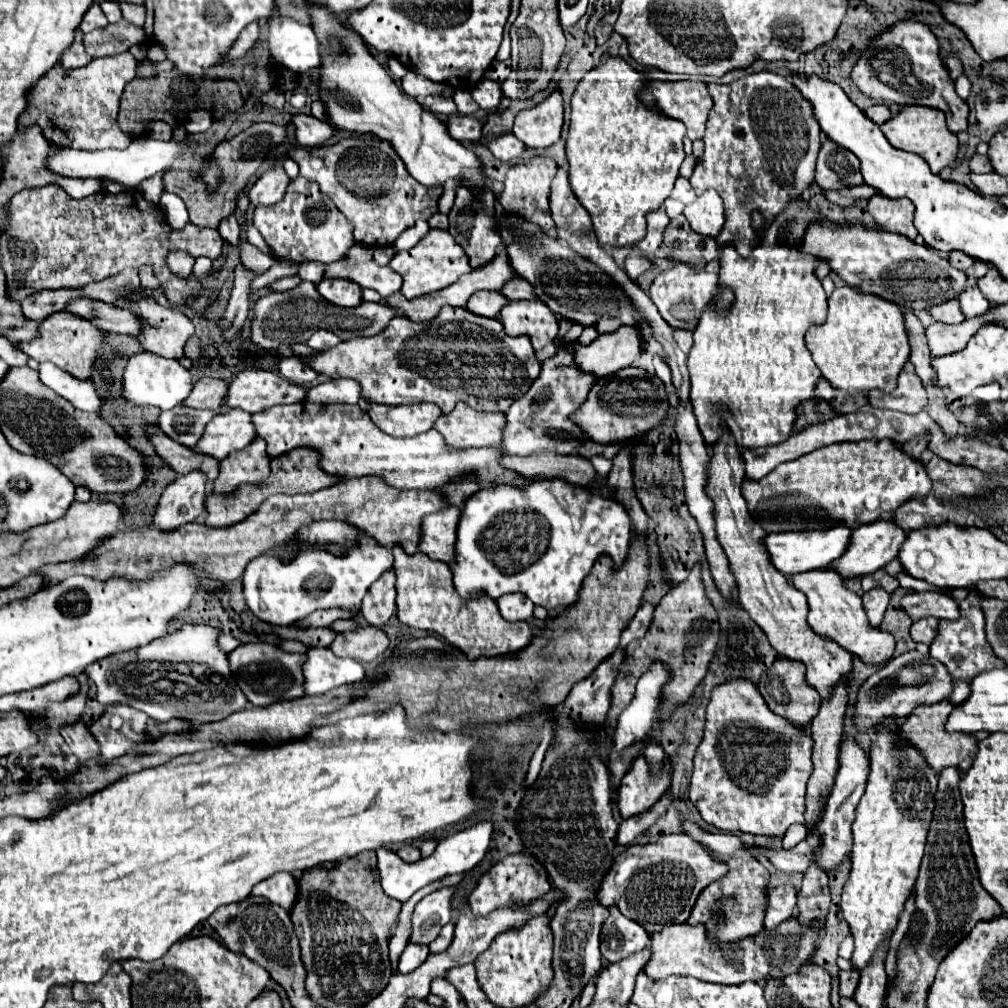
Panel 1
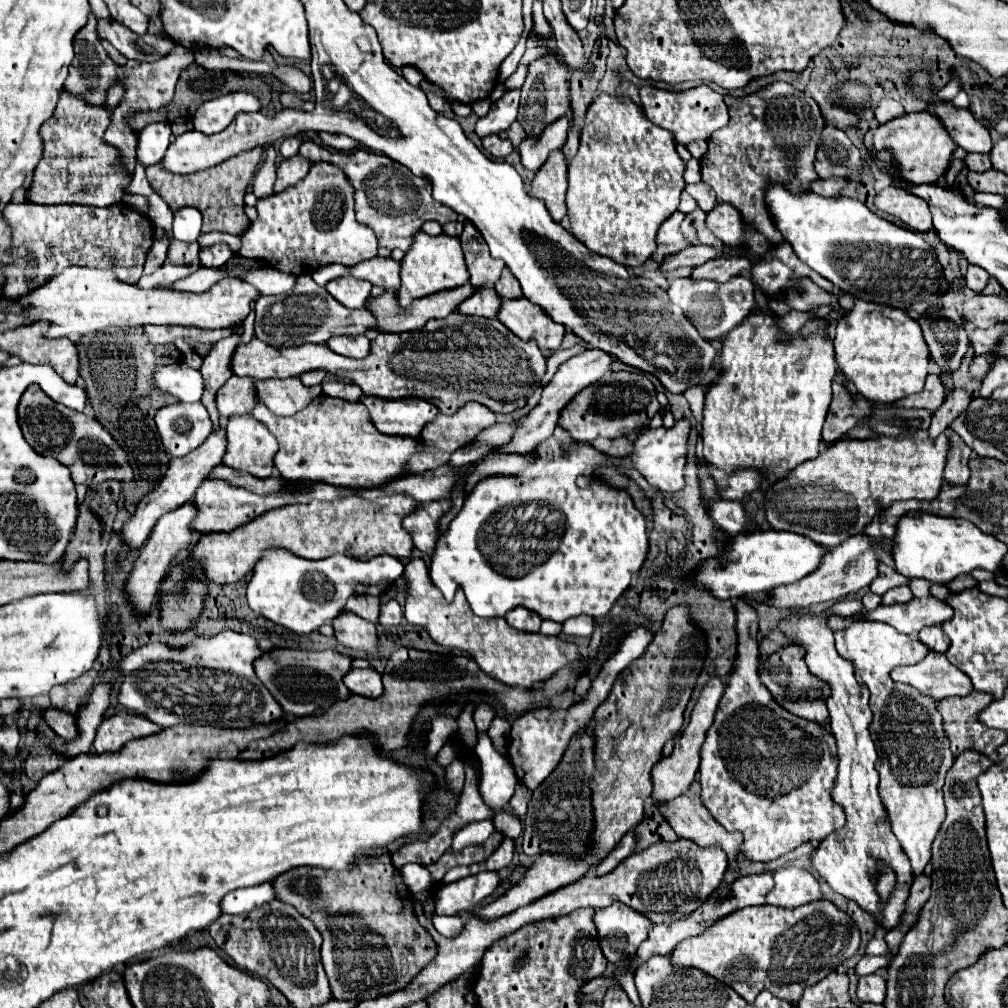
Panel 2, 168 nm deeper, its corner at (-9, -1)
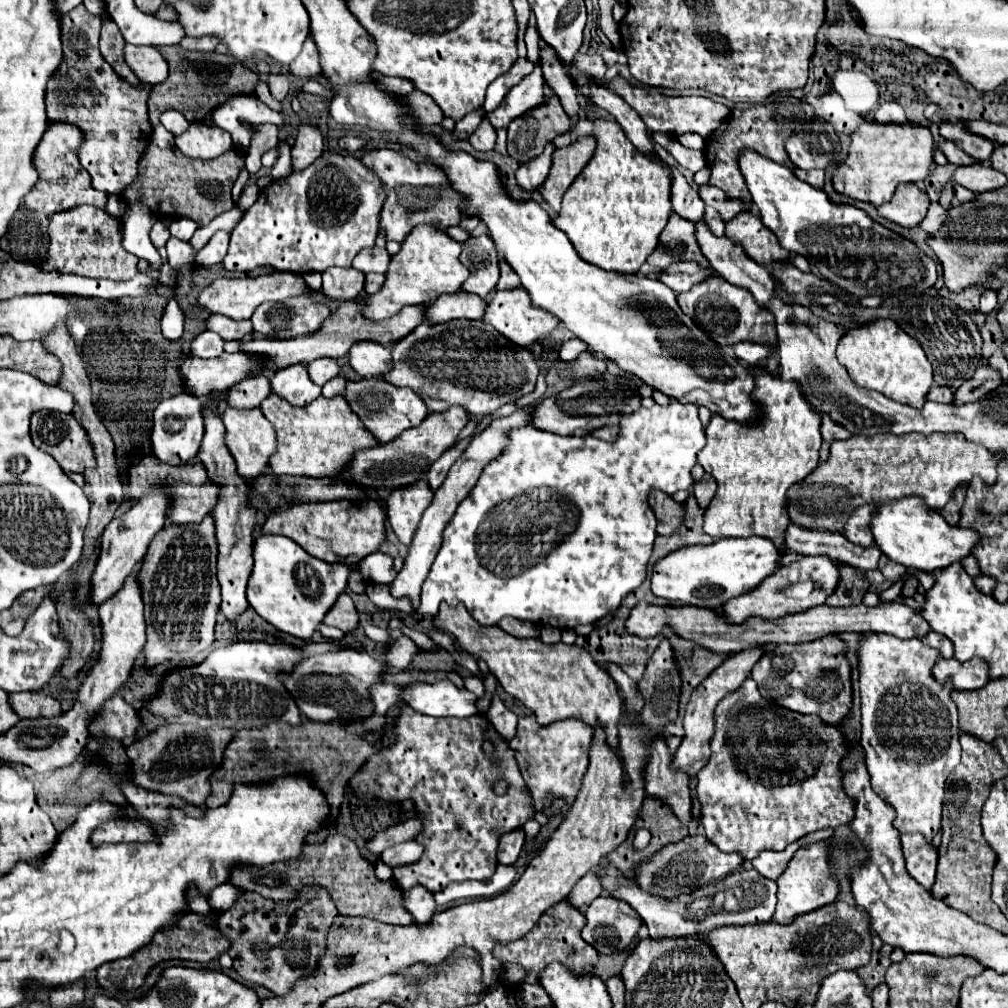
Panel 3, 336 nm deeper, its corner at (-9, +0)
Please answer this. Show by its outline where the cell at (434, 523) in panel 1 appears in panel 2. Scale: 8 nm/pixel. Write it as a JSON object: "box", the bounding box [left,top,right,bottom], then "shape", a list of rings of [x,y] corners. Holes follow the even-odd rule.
{"box":[403,498,451,556],"shape":[[[449,498],[431,502],[427,506],[419,506],[411,516],[403,520],[403,526],[411,532],[415,540],[415,548],[421,550],[423,554],[431,556],[431,552],[435,552],[435,544],[443,534],[439,532],[439,516],[443,516],[443,512],[447,512],[449,506],[451,506]]]}

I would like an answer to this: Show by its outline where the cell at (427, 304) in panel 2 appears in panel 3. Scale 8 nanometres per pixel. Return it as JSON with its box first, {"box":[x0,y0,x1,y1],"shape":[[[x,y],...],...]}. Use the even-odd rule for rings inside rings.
{"box":[239,299,423,371],"shape":[[[353,299],[347,303],[339,303],[335,311],[331,311],[327,323],[323,323],[319,327],[319,331],[311,333],[311,335],[301,335],[301,337],[291,337],[291,339],[269,339],[269,337],[261,337],[261,339],[251,339],[247,343],[241,343],[239,351],[243,353],[251,353],[251,355],[267,355],[267,359],[271,361],[271,371],[279,371],[285,369],[289,365],[295,363],[311,363],[317,357],[345,357],[351,343],[357,341],[373,341],[379,343],[383,347],[391,347],[395,341],[407,337],[419,323],[423,323],[423,305],[415,305],[415,307],[403,307],[395,317],[385,319],[385,321],[371,321],[365,319],[361,315],[361,307],[359,303],[355,303]]]}

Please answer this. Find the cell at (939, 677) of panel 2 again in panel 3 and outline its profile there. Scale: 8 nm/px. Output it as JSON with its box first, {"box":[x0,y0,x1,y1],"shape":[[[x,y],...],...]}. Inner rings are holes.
{"box":[933,659,989,689],"shape":[[[941,659],[933,669],[933,677],[941,683],[951,681],[955,689],[981,689],[989,683],[987,663],[983,663],[983,659],[969,659],[967,663]]]}

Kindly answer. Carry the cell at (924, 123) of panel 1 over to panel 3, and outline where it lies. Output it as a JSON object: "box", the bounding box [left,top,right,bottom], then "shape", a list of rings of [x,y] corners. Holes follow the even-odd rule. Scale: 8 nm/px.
{"box":[833,123,933,207],"shape":[[[863,123],[851,135],[851,147],[843,165],[833,169],[833,187],[837,193],[873,207],[887,203],[897,185],[923,181],[933,169],[933,137],[921,125],[879,125]]]}

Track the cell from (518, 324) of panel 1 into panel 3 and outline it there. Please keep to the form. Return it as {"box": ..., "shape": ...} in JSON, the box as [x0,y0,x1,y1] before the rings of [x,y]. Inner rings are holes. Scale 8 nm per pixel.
{"box":[483,287,559,347],"shape":[[[523,287],[509,289],[509,291],[495,291],[491,301],[487,303],[483,321],[487,325],[495,327],[505,339],[511,339],[519,347],[537,343],[541,339],[541,335],[551,333],[559,323],[559,319],[555,319],[553,315],[547,315],[547,311],[535,311],[535,307],[531,307],[531,301],[527,299],[527,291],[523,291]]]}

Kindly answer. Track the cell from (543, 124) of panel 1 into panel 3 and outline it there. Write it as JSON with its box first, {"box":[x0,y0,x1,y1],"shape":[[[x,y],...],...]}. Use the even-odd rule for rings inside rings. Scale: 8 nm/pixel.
{"box":[515,145,555,191],"shape":[[[547,145],[547,149],[537,157],[537,159],[531,159],[529,163],[523,163],[519,167],[519,171],[515,173],[515,179],[517,179],[517,185],[523,189],[523,191],[537,191],[543,181],[547,179],[549,175],[549,169],[551,169],[551,155],[553,155],[555,147],[553,145]]]}

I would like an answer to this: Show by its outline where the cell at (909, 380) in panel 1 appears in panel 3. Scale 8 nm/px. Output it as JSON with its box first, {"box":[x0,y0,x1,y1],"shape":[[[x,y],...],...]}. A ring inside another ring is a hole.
{"box":[927,387,953,403],"shape":[[[931,387],[929,395],[927,395],[929,401],[937,401],[937,403],[953,403],[953,391],[949,391],[947,387]]]}

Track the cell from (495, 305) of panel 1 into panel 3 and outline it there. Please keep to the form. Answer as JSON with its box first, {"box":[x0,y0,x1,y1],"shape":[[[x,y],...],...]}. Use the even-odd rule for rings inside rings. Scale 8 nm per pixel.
{"box":[425,291,485,325],"shape":[[[457,291],[451,295],[439,295],[425,307],[425,321],[431,325],[451,319],[481,319],[485,313],[485,301],[479,295]]]}

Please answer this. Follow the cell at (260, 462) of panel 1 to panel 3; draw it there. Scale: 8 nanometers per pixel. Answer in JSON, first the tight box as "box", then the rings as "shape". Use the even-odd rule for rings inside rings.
{"box":[221,407,277,479],"shape":[[[227,407],[221,419],[225,425],[225,445],[237,463],[239,475],[243,479],[253,479],[253,477],[263,475],[267,465],[269,465],[269,455],[277,449],[273,425],[265,419],[265,415],[261,413],[259,407],[249,409],[249,411],[239,411],[239,409]]]}

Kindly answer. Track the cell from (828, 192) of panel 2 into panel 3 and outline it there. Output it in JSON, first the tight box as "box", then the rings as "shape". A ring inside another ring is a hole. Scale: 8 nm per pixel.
{"box":[797,169,823,189],"shape":[[[813,169],[813,171],[797,171],[799,179],[801,181],[807,181],[809,185],[813,185],[815,189],[821,189],[823,187],[823,171],[821,169]]]}

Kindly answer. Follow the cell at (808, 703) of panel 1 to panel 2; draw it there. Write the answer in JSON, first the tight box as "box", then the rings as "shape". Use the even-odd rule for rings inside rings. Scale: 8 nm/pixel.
{"box":[761,646,829,724],"shape":[[[785,646],[785,648],[777,650],[775,654],[771,654],[765,660],[765,670],[761,672],[761,682],[767,686],[767,690],[771,692],[771,696],[775,698],[775,702],[779,706],[783,706],[785,710],[789,710],[791,714],[795,714],[799,718],[823,724],[829,718],[827,704],[825,704],[825,700],[829,696],[829,686],[809,674],[803,654],[805,654],[803,648],[797,648],[797,646]]]}

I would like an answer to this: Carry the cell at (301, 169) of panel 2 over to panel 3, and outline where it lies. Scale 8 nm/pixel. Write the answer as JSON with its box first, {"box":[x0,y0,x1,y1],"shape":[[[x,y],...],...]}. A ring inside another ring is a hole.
{"box":[291,123,323,171],"shape":[[[301,123],[291,147],[293,171],[303,171],[323,153],[323,131],[313,123]]]}

